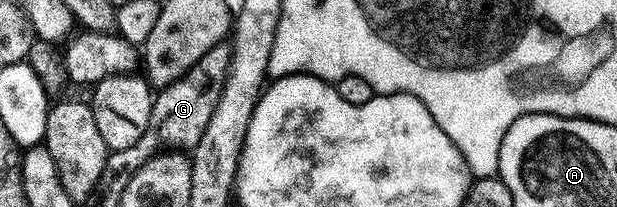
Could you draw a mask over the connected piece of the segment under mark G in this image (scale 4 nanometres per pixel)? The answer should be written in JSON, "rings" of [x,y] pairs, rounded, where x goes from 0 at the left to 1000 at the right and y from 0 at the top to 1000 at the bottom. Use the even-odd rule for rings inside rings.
{"rings":[[[323,295],[311,319],[297,362],[288,396],[279,396],[277,411],[266,420],[248,478],[248,536],[241,585],[241,623],[212,715],[204,725],[182,729],[180,758],[170,783],[172,826],[180,845],[180,894],[194,918],[201,918],[216,836],[238,768],[246,763],[250,744],[269,686],[269,710],[288,715],[292,729],[303,734],[323,696],[323,657],[329,657],[327,614],[332,599],[332,570],[339,565],[339,536],[350,517],[345,498],[352,469],[344,435],[350,396],[350,343],[339,329],[334,295]]]}

